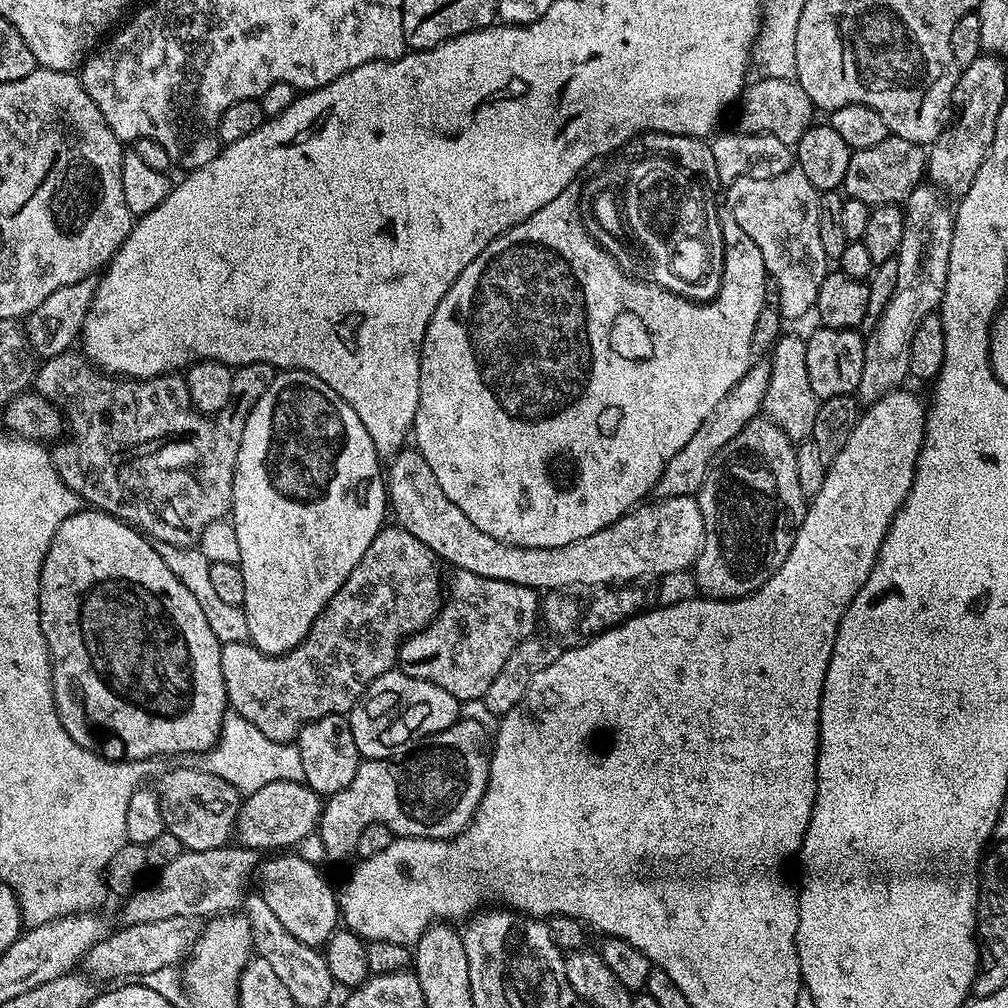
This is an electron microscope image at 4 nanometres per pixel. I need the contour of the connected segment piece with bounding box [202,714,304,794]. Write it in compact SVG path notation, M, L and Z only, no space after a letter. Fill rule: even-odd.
M235 714L225 715L220 723L220 739L213 748L209 748L202 756L202 767L210 774L218 774L230 782L241 794L251 794L254 790L262 790L270 782L283 780L303 781L302 758L298 754L295 743L274 742L258 730L246 718Z

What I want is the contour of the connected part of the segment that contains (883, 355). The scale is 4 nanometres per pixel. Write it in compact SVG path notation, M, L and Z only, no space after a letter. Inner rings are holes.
M921 186L912 191L902 205L902 246L895 259L898 262L898 282L894 286L894 294L890 294L890 302L886 302L886 310L882 310L882 318L876 321L871 329L872 337L869 335L864 345L862 382L855 391L861 405L873 404L887 392L897 391L903 385L900 383L906 378L909 379L910 342L914 342L914 330L918 330L921 320L933 315L940 307L940 299L946 290L946 276L950 270L951 243L954 242L954 212L950 204L948 208L947 202L949 203L941 189L935 186Z

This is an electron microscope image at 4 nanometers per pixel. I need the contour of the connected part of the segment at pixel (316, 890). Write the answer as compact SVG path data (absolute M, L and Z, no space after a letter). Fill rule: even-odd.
M272 854L268 861L258 868L260 888L258 895L270 906L270 911L278 917L278 922L306 946L317 950L323 949L324 943L334 934L340 919L338 892L328 885L328 880L304 856L292 854Z

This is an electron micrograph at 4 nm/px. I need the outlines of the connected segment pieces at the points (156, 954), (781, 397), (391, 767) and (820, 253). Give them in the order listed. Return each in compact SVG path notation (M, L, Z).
M187 916L162 918L158 922L124 924L113 936L111 933L86 952L82 961L83 975L100 982L124 982L130 975L149 974L162 967L179 965L192 951L197 935L197 921Z
M781 335L770 353L770 363L772 373L766 386L763 411L793 442L807 440L814 430L818 401L814 390L810 390L810 374L806 372L805 337Z
M457 719L446 730L421 736L407 745L391 760L361 759L358 774L338 794L323 801L318 825L318 837L324 852L332 860L344 860L356 851L356 839L371 824L381 824L391 830L393 837L413 836L427 840L451 840L472 820L488 785L490 763L490 736L484 733L485 725L479 720Z
M795 166L777 176L767 174L743 176L727 185L726 192L728 192L726 210L734 214L738 226L746 230L747 236L754 238L758 251L762 254L762 262L774 285L774 292L776 288L775 303L778 305L781 321L802 319L807 312L811 313L815 309L818 290L822 290L822 282L830 271L828 255L826 250L822 250L822 238L818 238L821 193L817 192L814 186L810 186L810 178L806 178L806 174L802 174L802 170Z

